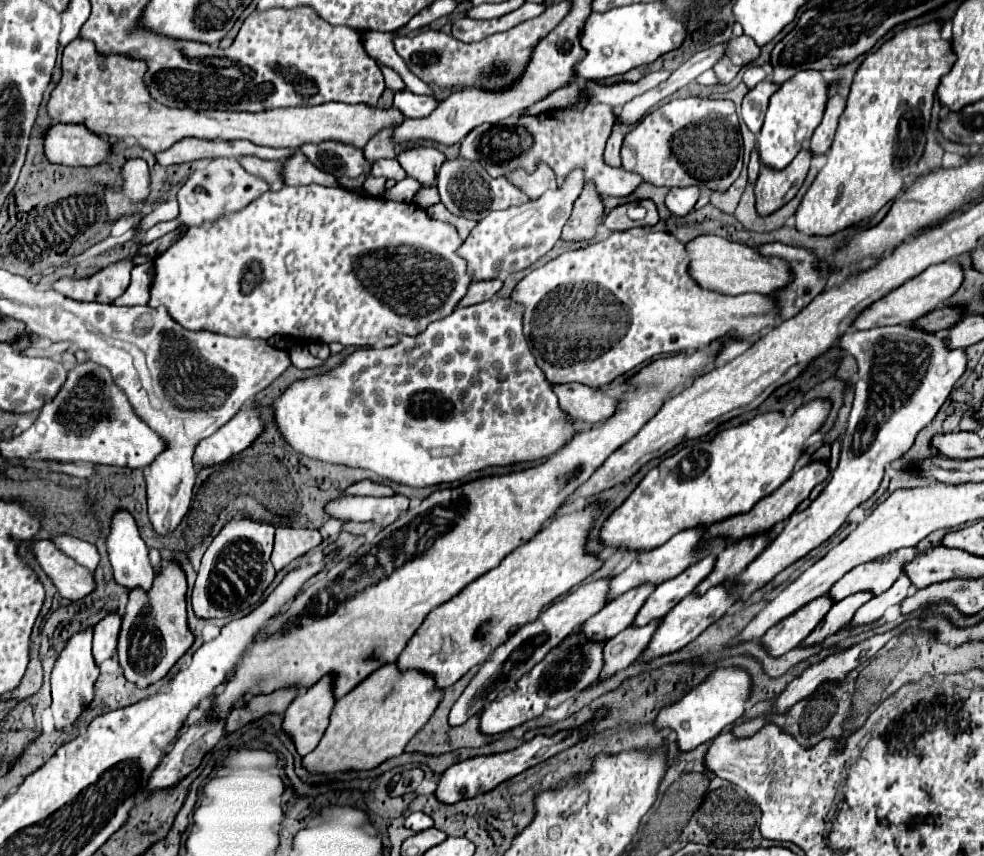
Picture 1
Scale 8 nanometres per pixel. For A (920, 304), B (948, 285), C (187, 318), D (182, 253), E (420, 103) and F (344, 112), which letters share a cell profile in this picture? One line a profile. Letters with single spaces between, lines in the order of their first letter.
A B
C D
E
F

